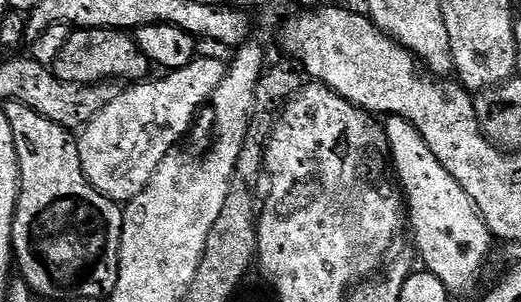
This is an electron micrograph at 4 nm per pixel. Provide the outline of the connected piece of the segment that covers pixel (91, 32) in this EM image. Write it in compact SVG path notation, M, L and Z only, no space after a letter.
M75 29L72 30L61 57L57 57L54 72L66 83L105 83L108 81L143 81L148 78L149 64L145 53L126 31L110 29Z

